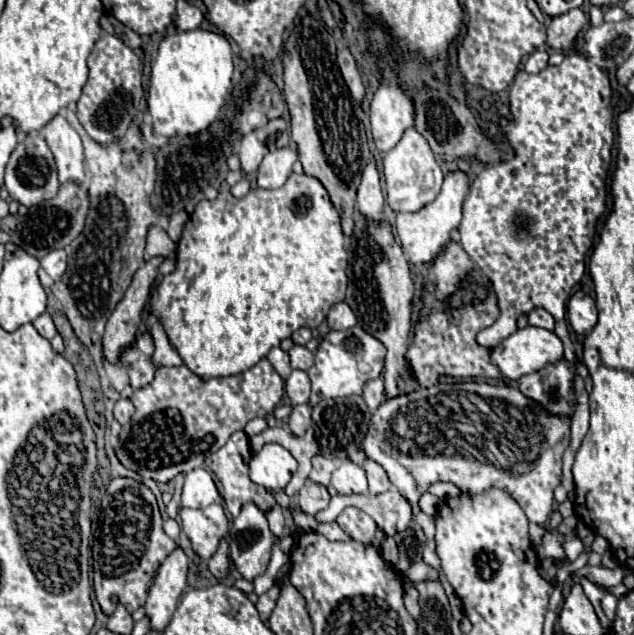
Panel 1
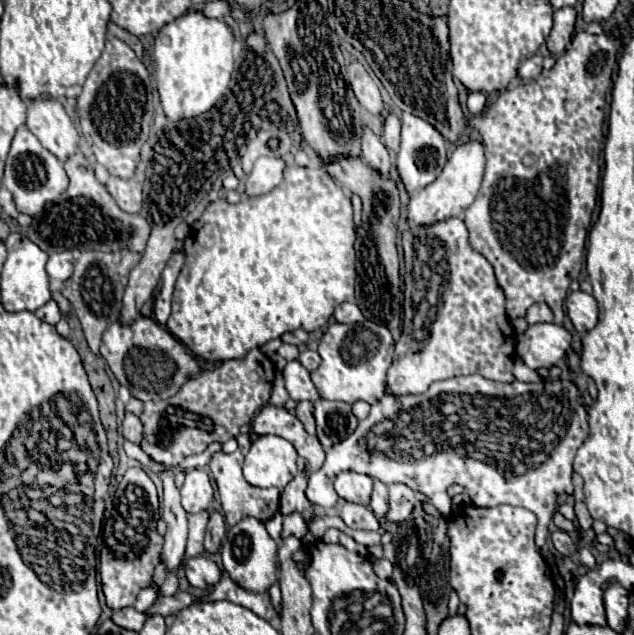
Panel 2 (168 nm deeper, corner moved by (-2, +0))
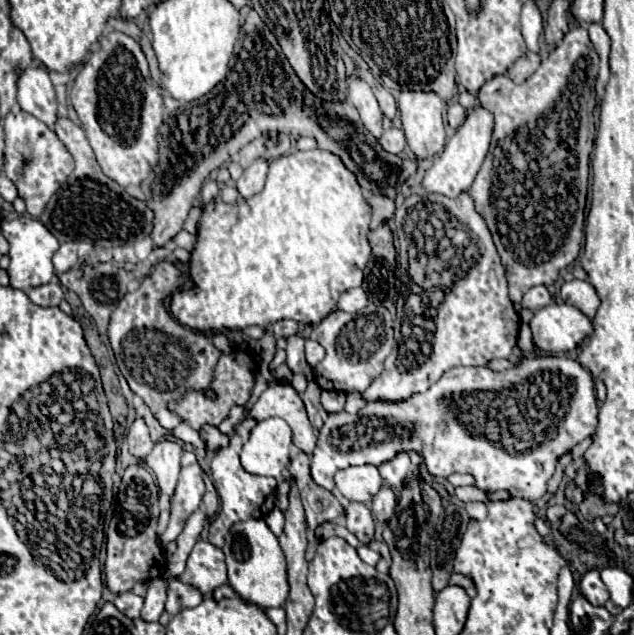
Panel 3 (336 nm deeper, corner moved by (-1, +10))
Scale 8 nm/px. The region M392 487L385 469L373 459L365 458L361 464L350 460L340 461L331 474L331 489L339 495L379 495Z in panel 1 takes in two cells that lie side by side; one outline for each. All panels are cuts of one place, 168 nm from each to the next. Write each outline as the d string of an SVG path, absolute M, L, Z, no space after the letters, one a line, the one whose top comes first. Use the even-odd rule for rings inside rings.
M365 458L361 463L369 484L369 495L379 495L392 487L385 469L373 459Z
M340 461L331 474L331 489L339 495L369 494L369 484L361 464Z

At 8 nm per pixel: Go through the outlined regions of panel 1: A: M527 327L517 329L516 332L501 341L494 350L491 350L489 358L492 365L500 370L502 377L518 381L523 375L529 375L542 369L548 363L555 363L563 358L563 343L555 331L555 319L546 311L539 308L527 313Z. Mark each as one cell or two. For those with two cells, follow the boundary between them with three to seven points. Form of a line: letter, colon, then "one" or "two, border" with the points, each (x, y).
A: two, border (529, 324), (541, 327), (553, 331)

